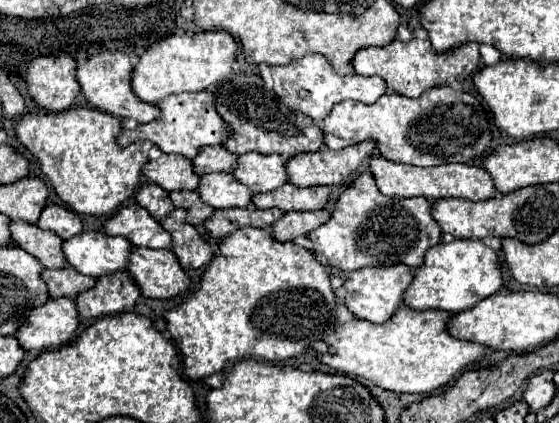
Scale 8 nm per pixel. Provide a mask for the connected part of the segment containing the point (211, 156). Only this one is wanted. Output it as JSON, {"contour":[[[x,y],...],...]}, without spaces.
{"contour":[[[224,146],[202,148],[202,152],[194,158],[194,170],[202,174],[210,172],[234,172],[238,168],[238,154],[226,150]]]}

